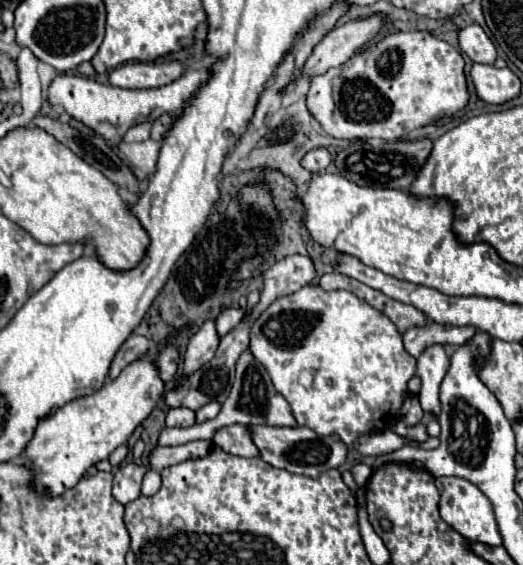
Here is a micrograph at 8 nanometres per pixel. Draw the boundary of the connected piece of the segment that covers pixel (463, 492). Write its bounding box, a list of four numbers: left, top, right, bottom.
[434,477,502,545]

